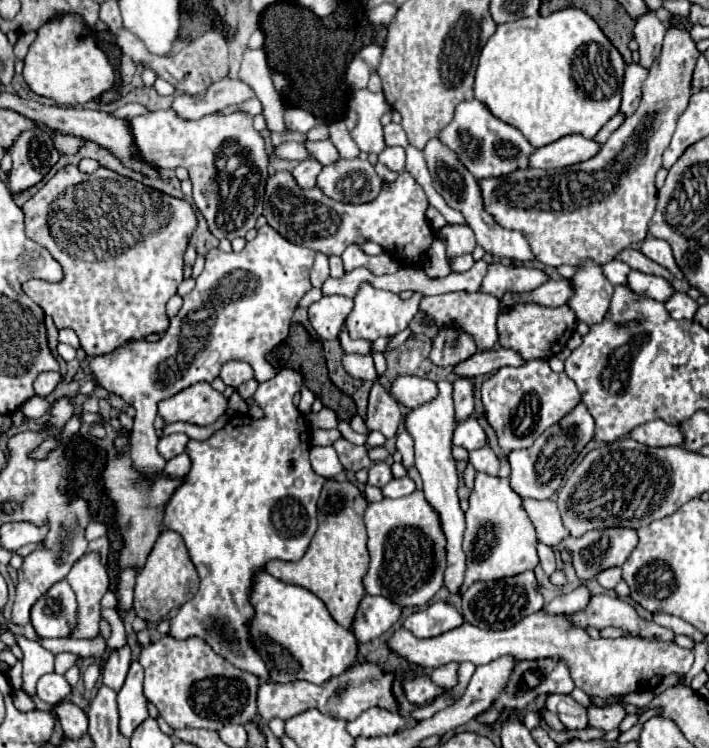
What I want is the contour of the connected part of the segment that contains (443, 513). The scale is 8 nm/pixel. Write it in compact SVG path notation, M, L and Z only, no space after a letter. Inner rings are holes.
M447 380L437 382L437 396L423 406L413 408L405 416L405 430L415 440L415 468L423 478L423 492L429 504L439 512L441 526L447 538L447 572L445 572L445 586L449 592L459 592L459 586L465 576L465 552L461 550L463 530L465 530L465 514L459 508L457 498L457 468L455 458L451 454L451 436L455 430L453 420L453 384Z

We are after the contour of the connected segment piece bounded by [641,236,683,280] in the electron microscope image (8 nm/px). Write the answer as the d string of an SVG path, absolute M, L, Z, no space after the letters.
M649 236L649 238L645 240L645 244L643 244L641 252L643 252L647 258L655 260L657 264L665 266L665 268L675 276L675 278L683 280L683 272L681 272L681 270L679 270L679 266L675 264L673 254L671 254L671 246L669 246L665 240L657 240L657 238Z

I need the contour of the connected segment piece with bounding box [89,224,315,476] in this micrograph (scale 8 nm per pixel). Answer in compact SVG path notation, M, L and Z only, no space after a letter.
M267 224L257 230L257 236L251 242L247 242L241 252L221 252L219 248L213 248L207 252L205 258L207 258L205 270L197 278L197 286L187 296L183 296L183 306L171 318L171 326L161 340L129 342L109 354L89 358L89 368L97 384L107 392L121 396L137 410L135 426L131 430L131 456L133 464L141 468L143 476L155 476L165 466L163 456L157 452L159 438L153 428L153 420L157 416L157 404L197 382L213 382L219 376L221 366L227 360L235 358L245 360L253 366L257 382L273 378L275 368L265 360L265 356L269 350L273 350L287 338L295 306L303 298L303 294L311 290L309 270L313 266L315 252L309 248L301 248L297 244L289 244L289 240L277 236L277 232L273 232L273 228L269 228Z

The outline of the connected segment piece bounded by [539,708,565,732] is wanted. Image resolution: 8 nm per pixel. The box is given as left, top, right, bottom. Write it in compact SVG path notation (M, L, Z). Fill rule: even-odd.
M541 708L539 710L539 718L551 728L551 730L559 730L559 732L563 732L565 730L565 726L561 724L561 720L557 718L557 714L553 714L553 712L549 712L547 708Z

